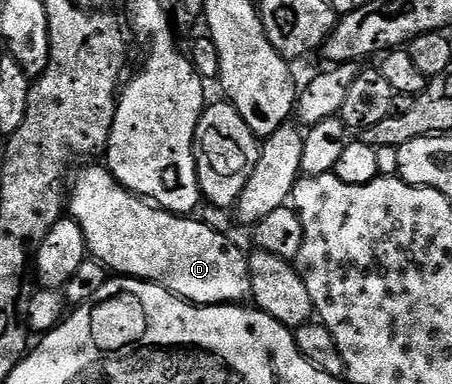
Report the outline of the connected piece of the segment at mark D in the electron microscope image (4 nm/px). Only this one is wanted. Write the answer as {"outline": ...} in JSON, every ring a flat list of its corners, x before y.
{"outline":[[98,162,87,163,87,164,90,164,87,166,87,168,82,168,79,170,78,173,76,173,77,171,75,171,73,173,73,176,75,175,74,180,73,180,73,176,72,176,72,183,69,185,69,188,68,188,68,216,69,216,69,219,77,222,78,225,80,226,80,230,82,230,84,232,84,242,86,243,87,253,89,253,89,255,91,257,93,257,93,259,98,260,102,264,103,268,109,270,111,273,117,274,119,277,122,277,122,278,133,278,136,280,147,280,147,282,149,282,150,284,158,284,159,286,161,286,161,288,166,288,168,291,173,292,175,296,179,296,180,299,185,300,191,304,199,305,199,306,205,306,208,304,242,304,243,302,249,301,251,299,251,294,250,294,250,261,249,261,247,253,245,251,242,253,241,250,238,249,237,246,234,245,233,242,230,241,229,238,226,237,224,233,217,232,216,229,209,228,208,225,201,224,201,222,198,220,190,220,190,219,194,219,194,218,187,218,185,215,182,215,182,214,175,214,172,212,166,212,163,210,163,208,159,208,159,207,143,200,142,197,134,195,133,192,126,191,126,189,122,187,122,184,117,180,117,178,114,177,112,173,110,173,109,168,103,166,101,163,98,163,99,165,94,164,94,163,98,163]]}

